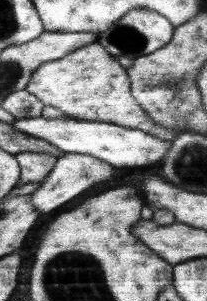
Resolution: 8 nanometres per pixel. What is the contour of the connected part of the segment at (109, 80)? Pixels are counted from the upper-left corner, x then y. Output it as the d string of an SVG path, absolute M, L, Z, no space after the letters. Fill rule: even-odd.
M98 42L66 54L59 60L46 62L33 74L27 90L34 94L44 106L53 106L62 110L73 119L107 122L113 125L138 129L161 138L174 141L178 132L167 130L155 124L147 110L136 101L127 70L121 67L106 47Z

